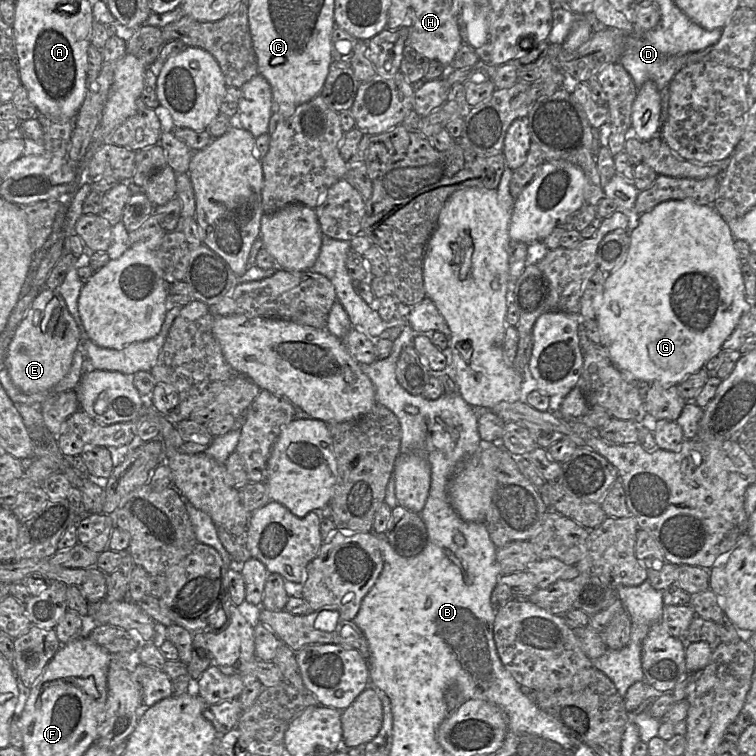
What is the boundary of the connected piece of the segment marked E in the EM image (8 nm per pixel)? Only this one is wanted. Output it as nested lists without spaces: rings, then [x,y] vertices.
[[[43,288],[19,323],[8,346],[4,367],[13,384],[27,394],[49,392],[69,372],[75,352],[81,348],[81,333],[67,305],[57,290]]]

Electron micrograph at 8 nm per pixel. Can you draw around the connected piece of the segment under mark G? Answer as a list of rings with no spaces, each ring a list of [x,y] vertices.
[[[667,200],[640,215],[637,227],[629,232],[630,246],[624,262],[607,274],[601,295],[600,306],[596,310],[601,343],[614,365],[630,378],[649,383],[659,382],[664,387],[679,385],[688,376],[702,369],[707,361],[722,350],[722,344],[733,332],[746,310],[746,294],[734,245],[734,237],[726,221],[712,205],[697,204],[690,200]]]

